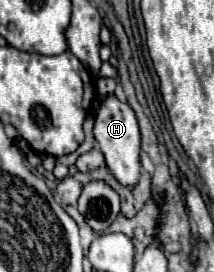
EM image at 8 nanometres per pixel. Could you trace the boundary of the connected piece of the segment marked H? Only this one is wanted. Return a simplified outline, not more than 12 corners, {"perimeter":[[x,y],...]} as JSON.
{"perimeter":[[109,95],[95,141],[123,187],[139,181],[141,133],[127,103]]}

